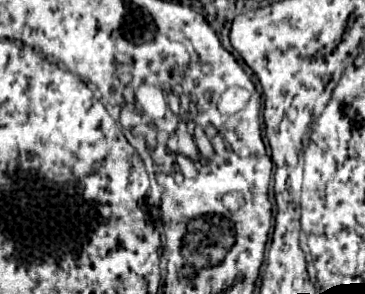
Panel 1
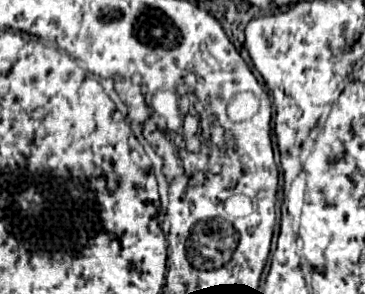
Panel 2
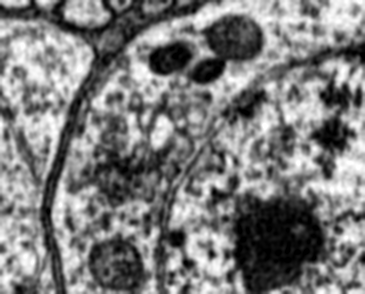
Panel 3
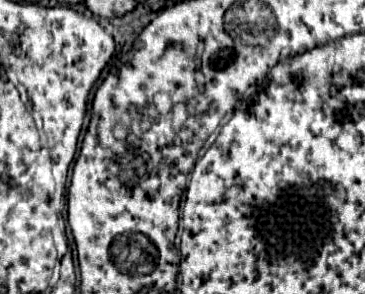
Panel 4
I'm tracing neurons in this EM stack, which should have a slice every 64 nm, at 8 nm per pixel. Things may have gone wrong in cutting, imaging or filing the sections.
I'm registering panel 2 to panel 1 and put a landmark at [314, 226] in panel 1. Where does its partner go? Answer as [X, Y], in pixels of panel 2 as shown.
[317, 236]

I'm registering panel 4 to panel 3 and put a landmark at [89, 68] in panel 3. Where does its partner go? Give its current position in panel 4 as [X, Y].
[105, 57]

